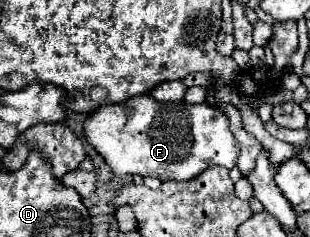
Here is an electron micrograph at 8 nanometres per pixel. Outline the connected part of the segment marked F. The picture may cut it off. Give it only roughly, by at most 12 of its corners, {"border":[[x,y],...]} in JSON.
{"border":[[151,96],[85,122],[109,168],[189,180],[239,146],[209,104]]}

